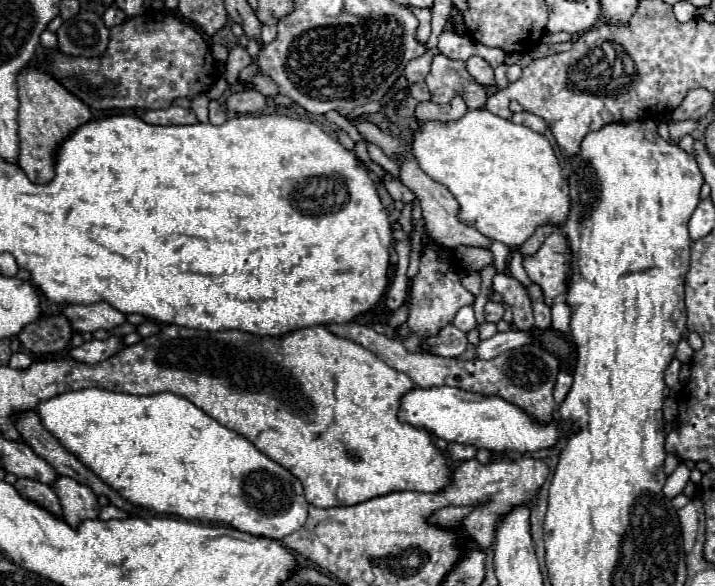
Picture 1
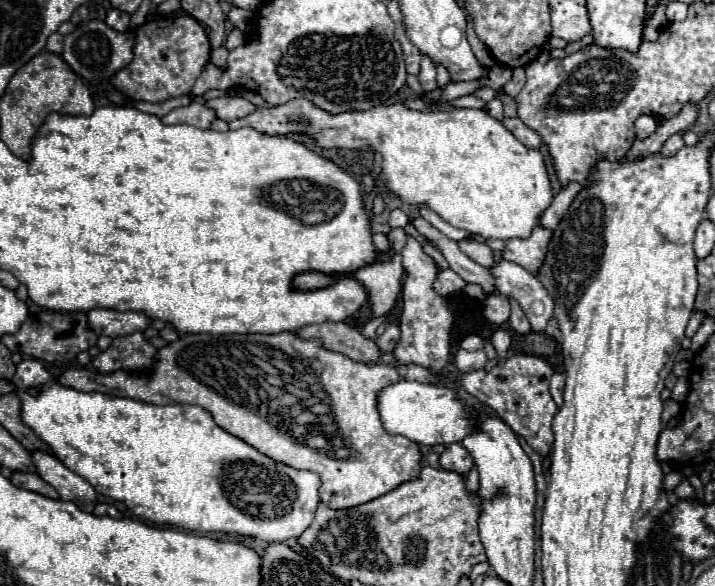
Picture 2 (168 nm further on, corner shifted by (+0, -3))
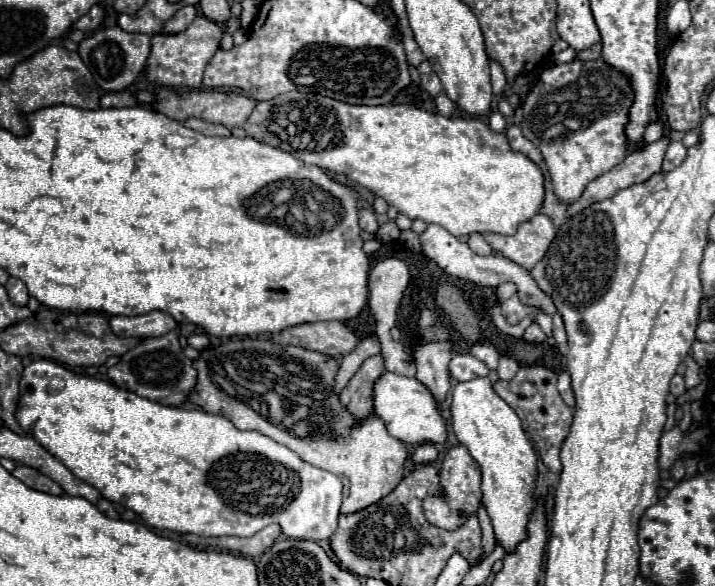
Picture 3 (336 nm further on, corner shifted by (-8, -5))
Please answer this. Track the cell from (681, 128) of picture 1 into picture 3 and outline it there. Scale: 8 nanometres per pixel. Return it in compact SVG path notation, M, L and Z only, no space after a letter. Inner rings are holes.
M681 141L671 143L667 153L665 153L665 159L663 159L663 171L673 171L675 167L679 167L683 163L685 155L687 155L687 149Z

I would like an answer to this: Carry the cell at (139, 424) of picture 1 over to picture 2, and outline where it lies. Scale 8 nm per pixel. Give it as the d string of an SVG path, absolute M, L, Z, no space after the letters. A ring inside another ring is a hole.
M35 359L21 361L17 365L15 377L11 381L17 387L17 393L21 397L21 419L25 421L25 425L29 425L35 431L35 435L39 439L43 439L53 449L53 453L57 455L57 459L65 467L69 467L73 473L87 479L95 487L95 491L99 491L99 493L103 493L111 499L123 501L139 519L153 521L157 525L175 525L175 527L183 527L187 531L201 531L201 533L221 531L221 533L249 535L249 537L267 541L267 543L279 543L279 541L283 543L287 539L297 539L309 527L309 523L313 521L313 513L319 505L319 495L317 495L317 489L321 485L319 475L309 473L309 471L299 471L299 469L287 467L283 463L277 463L277 461L265 457L263 453L259 453L257 449L247 445L245 441L241 441L235 435L217 427L213 417L197 405L151 405L151 403L141 403L141 401L133 401L133 399L125 399L125 397L111 397L111 395L105 395L105 393L81 393L81 391L69 389L69 387L61 387L57 381L53 381L53 377L47 373L47 369ZM29 387L37 387L39 395L37 397L29 395L27 393Z

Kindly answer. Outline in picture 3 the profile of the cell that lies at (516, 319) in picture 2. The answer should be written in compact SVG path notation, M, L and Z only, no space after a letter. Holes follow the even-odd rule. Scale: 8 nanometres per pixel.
M533 323L531 327L527 327L523 339L525 339L527 343L543 343L547 337L545 337L545 333L541 331L541 327L539 327L537 323Z

